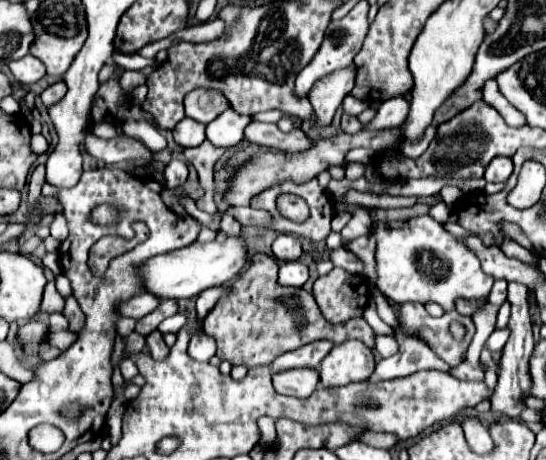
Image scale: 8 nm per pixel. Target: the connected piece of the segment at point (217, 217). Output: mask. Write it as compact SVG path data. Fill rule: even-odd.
M182 197L182 201L184 201L182 205L186 205L188 213L190 213L192 217L196 218L203 226L208 227L215 232L220 229L220 222L222 219L220 212L216 213L215 215L210 215L204 211L199 210L192 197Z

